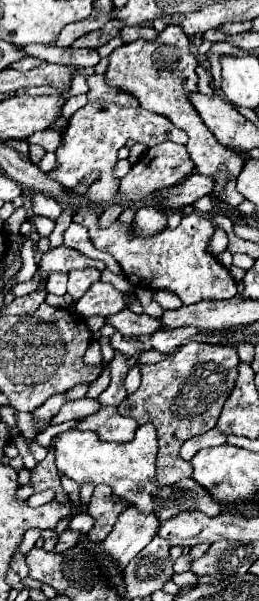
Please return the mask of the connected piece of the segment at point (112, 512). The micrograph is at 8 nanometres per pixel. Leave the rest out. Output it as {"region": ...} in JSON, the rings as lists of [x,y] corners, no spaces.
{"region":[[[96,486],[88,508],[90,516],[94,518],[94,528],[88,532],[88,538],[94,542],[102,542],[110,534],[122,510],[126,510],[126,502],[114,502],[110,486]]]}

